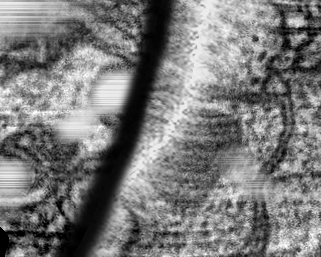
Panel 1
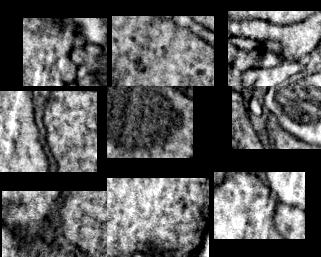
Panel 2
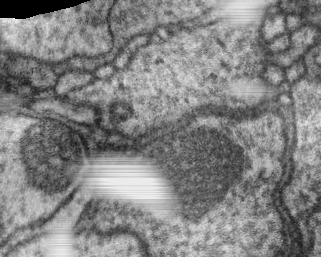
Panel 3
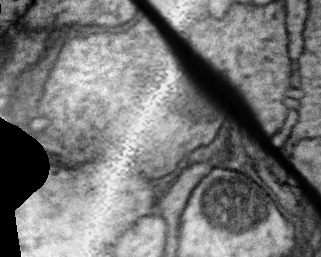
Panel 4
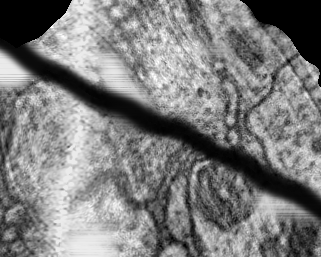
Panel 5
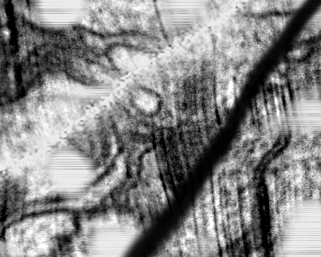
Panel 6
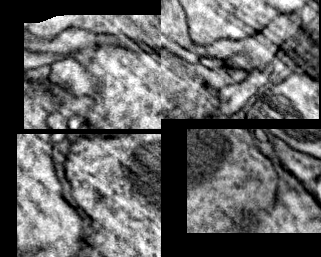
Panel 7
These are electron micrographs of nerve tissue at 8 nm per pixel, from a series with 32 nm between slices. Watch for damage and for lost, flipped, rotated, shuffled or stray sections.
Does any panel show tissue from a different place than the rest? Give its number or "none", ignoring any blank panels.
none

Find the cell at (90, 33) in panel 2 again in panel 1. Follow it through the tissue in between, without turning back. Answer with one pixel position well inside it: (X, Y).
(295, 20)

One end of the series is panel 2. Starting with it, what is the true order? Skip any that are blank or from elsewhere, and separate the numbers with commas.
2, 7, 5, 3, 4, 6, 1

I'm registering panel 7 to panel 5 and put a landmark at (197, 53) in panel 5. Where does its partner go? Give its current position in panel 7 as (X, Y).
(151, 65)

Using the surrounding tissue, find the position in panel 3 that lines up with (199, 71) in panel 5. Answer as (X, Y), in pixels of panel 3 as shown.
(177, 52)

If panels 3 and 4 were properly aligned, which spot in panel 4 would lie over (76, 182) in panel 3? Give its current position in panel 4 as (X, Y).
(203, 185)

